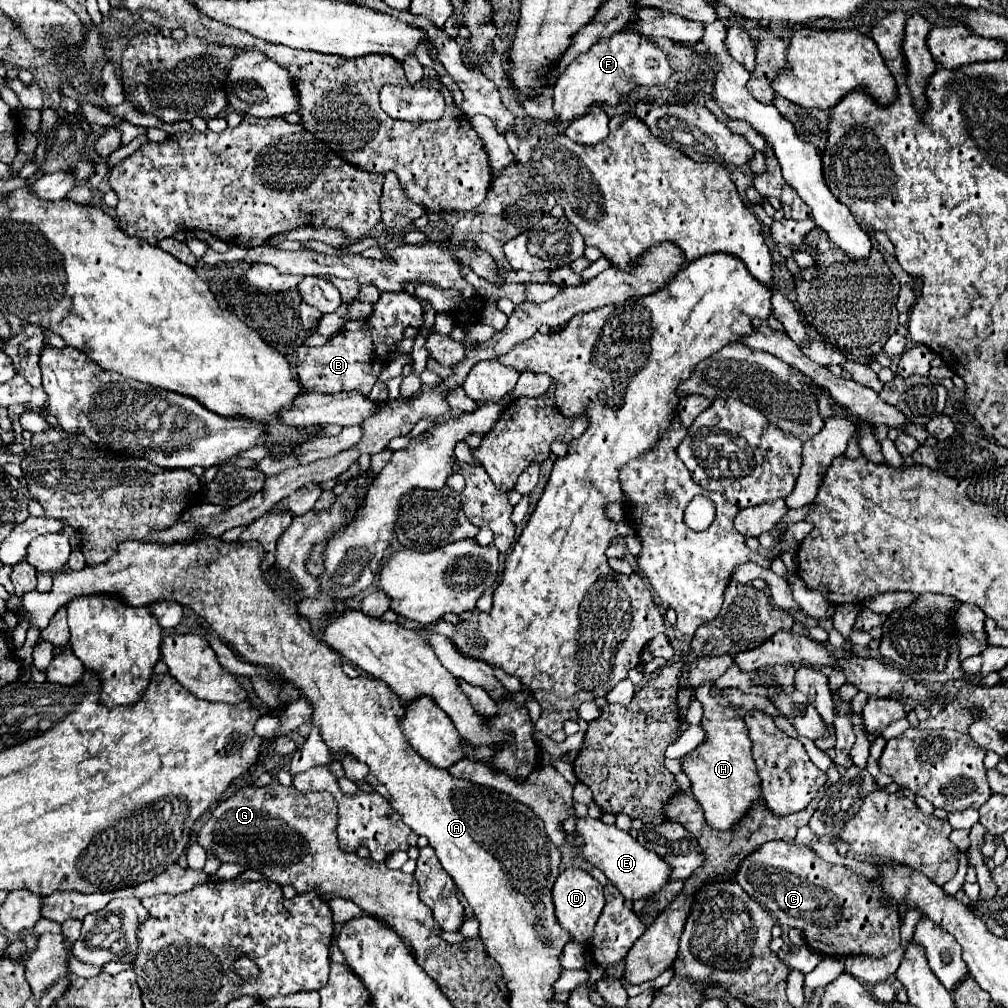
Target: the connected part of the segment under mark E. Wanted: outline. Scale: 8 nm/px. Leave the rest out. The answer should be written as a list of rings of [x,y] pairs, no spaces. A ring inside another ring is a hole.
[[[579,818],[575,832],[581,834],[585,842],[581,848],[583,858],[589,864],[601,868],[605,876],[617,886],[617,890],[629,900],[641,900],[641,898],[655,896],[671,880],[673,868],[657,852],[643,848],[637,842],[637,838],[633,838],[625,830],[619,830],[617,826],[607,826],[595,818],[585,818],[585,820]]]

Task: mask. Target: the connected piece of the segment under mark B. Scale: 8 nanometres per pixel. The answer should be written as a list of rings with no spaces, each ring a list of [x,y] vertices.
[[[383,292],[377,304],[373,306],[373,314],[369,316],[371,330],[361,332],[345,332],[337,334],[319,348],[299,346],[297,350],[297,374],[305,390],[321,392],[321,394],[337,394],[357,390],[361,394],[369,394],[377,382],[377,366],[375,362],[385,362],[387,346],[395,346],[403,340],[403,328],[423,324],[423,304],[413,294],[401,292]]]

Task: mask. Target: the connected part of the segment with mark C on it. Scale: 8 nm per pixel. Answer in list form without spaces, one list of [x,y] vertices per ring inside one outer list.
[[[781,840],[765,842],[759,850],[747,854],[741,860],[735,872],[735,880],[753,900],[757,900],[765,910],[769,910],[779,920],[779,924],[801,930],[807,936],[807,944],[819,954],[837,956],[837,958],[867,954],[867,956],[883,958],[893,950],[897,950],[897,946],[901,944],[899,912],[895,906],[885,906],[879,902],[881,890],[873,882],[863,880],[861,874],[855,874],[845,866],[835,866],[825,862],[811,848],[785,844]]]

